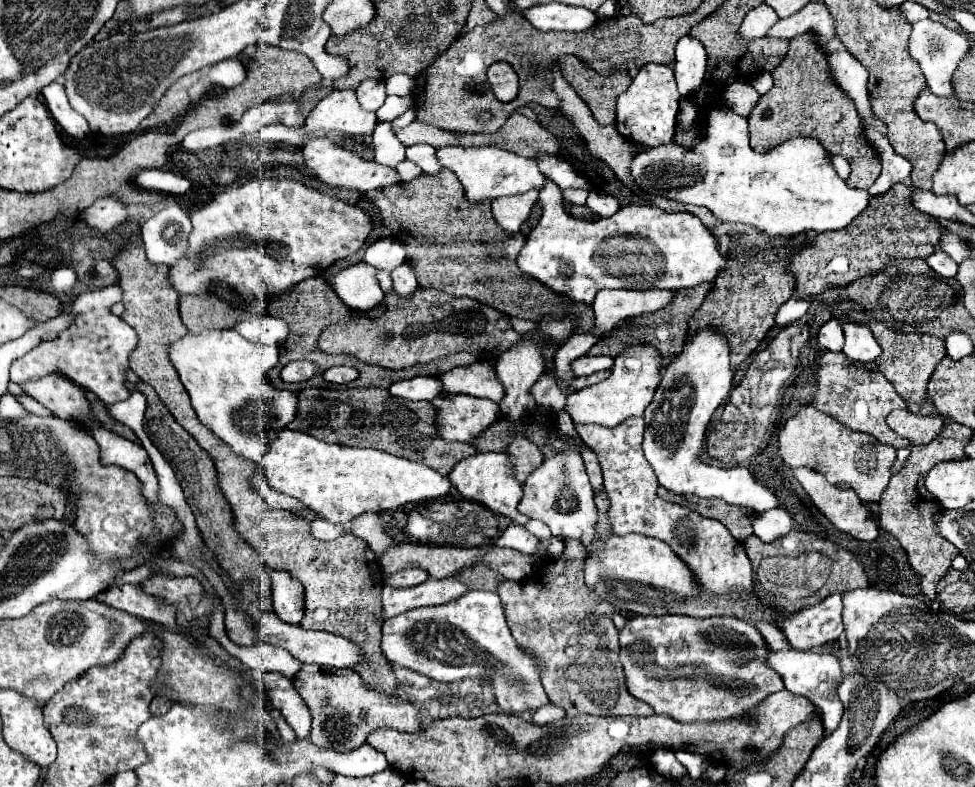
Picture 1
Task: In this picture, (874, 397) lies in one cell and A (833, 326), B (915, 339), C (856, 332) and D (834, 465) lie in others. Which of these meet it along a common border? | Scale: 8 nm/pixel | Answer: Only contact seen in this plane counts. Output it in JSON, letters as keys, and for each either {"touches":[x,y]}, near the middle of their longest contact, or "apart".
{"A":{"touches":[832,350]},"B":{"touches":[891,384]},"C":{"touches":[856,361]},"D":{"touches":[851,428]}}

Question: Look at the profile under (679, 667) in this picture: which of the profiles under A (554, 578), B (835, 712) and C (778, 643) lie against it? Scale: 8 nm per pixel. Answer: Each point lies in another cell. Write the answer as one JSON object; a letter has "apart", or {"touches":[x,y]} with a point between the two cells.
{"A":{"touches":[624,677]},"B":{"touches":[772,668]},"C":{"touches":[759,633]}}

